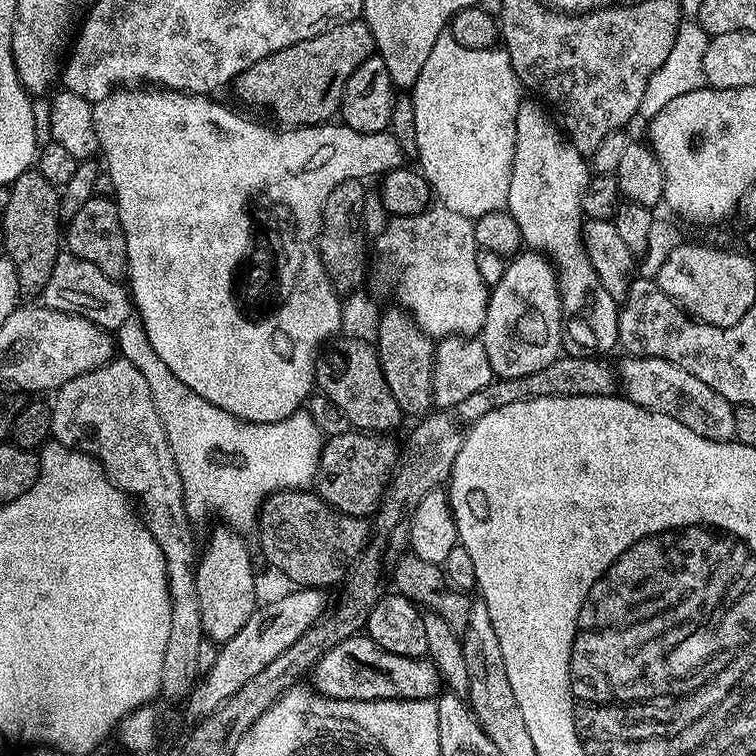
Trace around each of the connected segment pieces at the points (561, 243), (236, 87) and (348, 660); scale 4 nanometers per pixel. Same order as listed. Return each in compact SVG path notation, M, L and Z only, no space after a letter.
M521 101L515 119L515 156L506 210L518 223L524 244L551 256L558 265L557 280L567 343L569 340L575 351L584 354L606 354L619 343L618 324L612 324L612 332L580 328L580 320L588 320L588 308L612 308L612 320L620 320L619 301L606 290L582 243L584 215L581 204L592 172L588 170L587 159L568 140L555 117L544 110L543 103L533 101Z
M362 18L339 21L317 32L313 38L303 39L292 46L283 47L274 54L260 59L233 80L232 90L244 102L272 110L288 126L307 126L329 121L339 109L345 82L357 66L375 53L375 40Z
M366 634L338 642L315 664L311 676L315 691L331 700L431 700L442 691L440 672L431 660L390 654Z

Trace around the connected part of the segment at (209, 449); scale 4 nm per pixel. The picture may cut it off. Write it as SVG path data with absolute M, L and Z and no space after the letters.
M139 318L127 320L118 330L118 348L123 355L150 382L152 396L156 400L156 406L160 409L160 415L164 417L165 425L169 433L174 434L180 440L197 440L204 444L200 452L204 455L204 469L200 472L200 480L204 484L212 484L213 492L208 492L204 500L208 504L217 504L220 507L220 516L225 525L237 530L244 528L255 529L260 515L260 506L271 492L278 492L285 488L304 490L315 481L317 472L320 471L320 451L324 448L326 436L321 432L318 425L308 410L301 410L290 414L285 420L255 424L249 420L238 418L218 406L214 406L186 387L172 373L170 366L166 364L154 352L146 334L144 324Z

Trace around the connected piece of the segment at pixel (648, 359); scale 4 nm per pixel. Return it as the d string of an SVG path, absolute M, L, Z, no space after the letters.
M631 354L619 361L618 375L622 392L627 399L638 406L649 408L662 414L670 414L678 418L690 430L702 434L711 440L731 441L736 435L736 408L722 394L715 392L702 378L690 374L690 370L682 370L674 362L666 358L653 356L633 356Z

